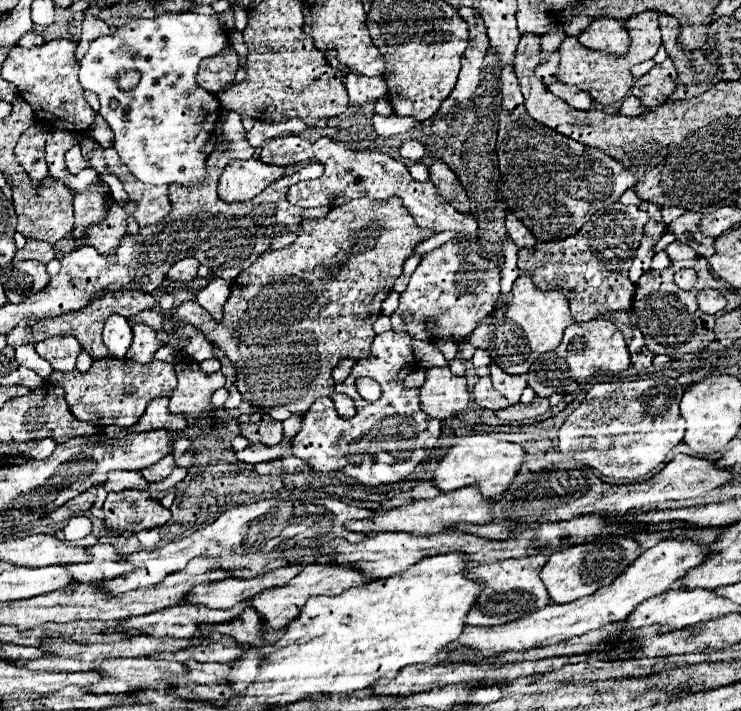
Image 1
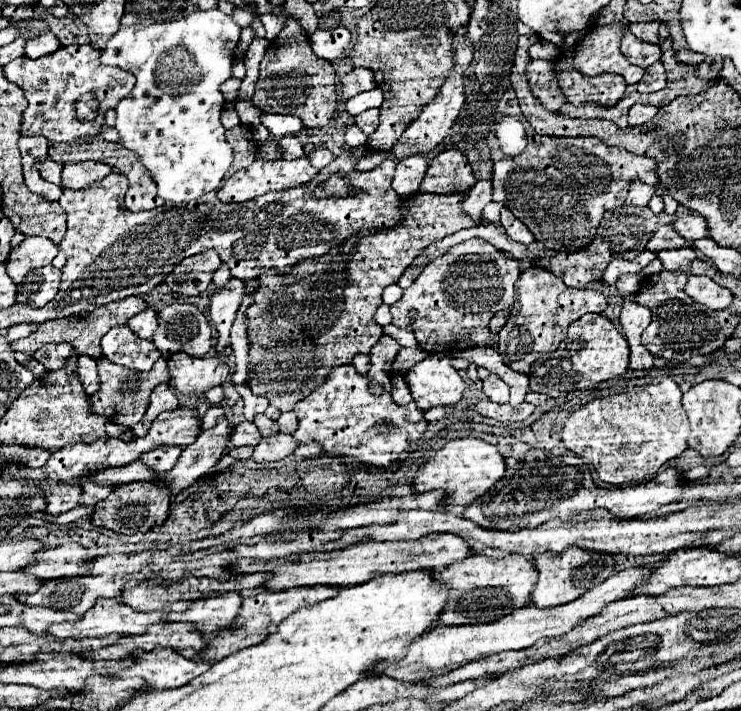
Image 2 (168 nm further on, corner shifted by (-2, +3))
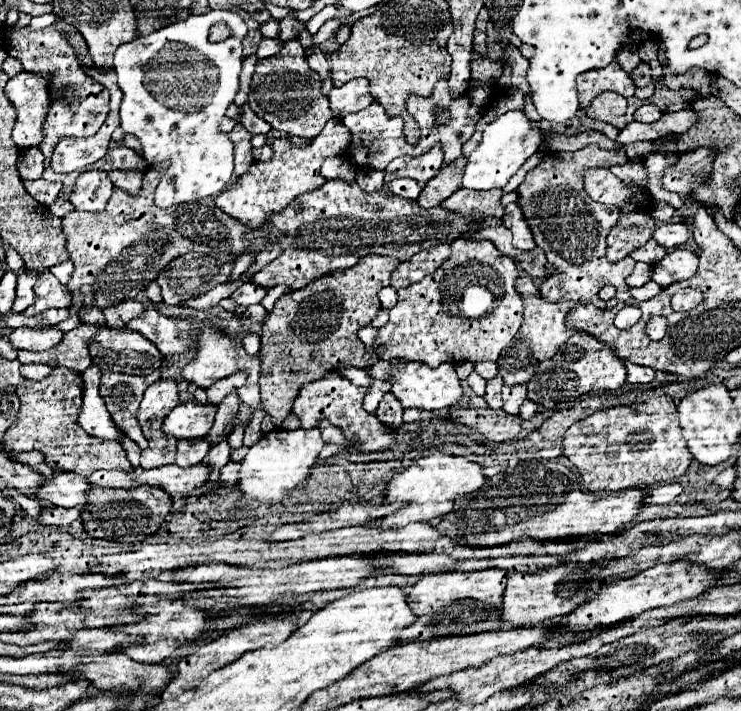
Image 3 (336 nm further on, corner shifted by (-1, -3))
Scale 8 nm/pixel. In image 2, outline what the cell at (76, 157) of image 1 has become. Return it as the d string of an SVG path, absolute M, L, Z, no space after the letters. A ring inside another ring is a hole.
M81 161L81 163L67 163L63 165L63 187L81 189L101 177L111 173L109 165L97 161Z

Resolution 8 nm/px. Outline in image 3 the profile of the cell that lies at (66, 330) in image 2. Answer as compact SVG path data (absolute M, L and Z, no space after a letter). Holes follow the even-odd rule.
M78 325L76 329L68 331L60 345L52 347L52 351L20 351L18 361L20 363L44 363L44 365L64 365L68 369L74 369L82 373L90 367L90 355L88 355L88 343L92 341L94 331L98 331L96 325Z

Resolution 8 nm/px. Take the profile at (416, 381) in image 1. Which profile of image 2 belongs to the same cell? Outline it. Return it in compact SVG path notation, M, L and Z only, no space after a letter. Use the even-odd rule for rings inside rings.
M395 375L391 381L393 381L393 401L397 405L411 403L413 397L411 397L411 389L409 389L409 385L405 381L405 375Z

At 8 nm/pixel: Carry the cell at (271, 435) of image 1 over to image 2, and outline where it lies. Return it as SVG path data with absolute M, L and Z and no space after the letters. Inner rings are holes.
M257 415L253 423L257 425L257 429L261 431L263 437L271 437L271 435L279 433L279 425L277 425L277 421L273 421L273 419L265 417L265 415Z

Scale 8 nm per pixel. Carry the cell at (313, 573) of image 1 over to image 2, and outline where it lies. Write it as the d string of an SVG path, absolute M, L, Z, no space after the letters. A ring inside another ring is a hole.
M313 585L313 587L291 587L291 589L283 589L283 591L271 591L271 589L263 589L257 595L251 595L247 599L243 599L241 605L241 613L237 615L237 621L233 623L231 631L221 631L217 637L213 637L203 653L203 659L209 663L215 663L227 655L231 655L233 651L257 645L261 641L265 641L267 635L277 631L277 625L289 617L293 611L297 611L301 605L313 605L317 601L323 599L331 599L341 591L341 587L333 587L333 585Z

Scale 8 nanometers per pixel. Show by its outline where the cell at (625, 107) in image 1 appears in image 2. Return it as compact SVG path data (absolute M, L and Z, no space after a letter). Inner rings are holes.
M635 103L629 109L629 125L645 125L647 121L651 121L655 117L655 113L657 113L657 107Z

